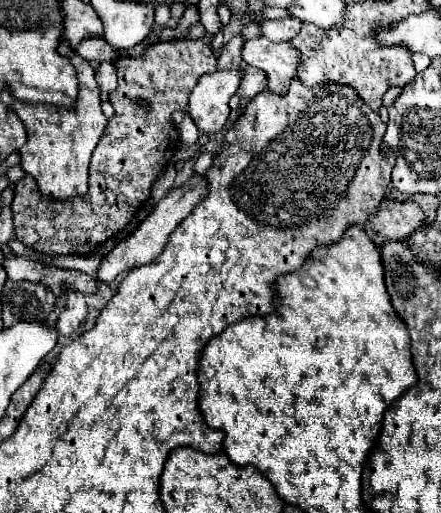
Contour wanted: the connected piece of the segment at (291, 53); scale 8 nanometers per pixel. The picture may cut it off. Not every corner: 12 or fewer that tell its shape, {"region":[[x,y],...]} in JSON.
{"region":[[246,41],[242,59],[268,75],[268,89],[288,93],[304,61],[290,43]]}

